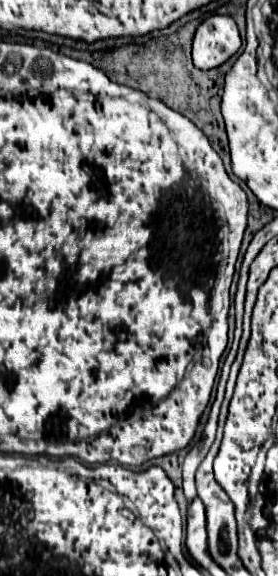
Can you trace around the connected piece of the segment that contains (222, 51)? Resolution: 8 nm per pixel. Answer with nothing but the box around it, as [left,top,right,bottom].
[192,16,242,70]

